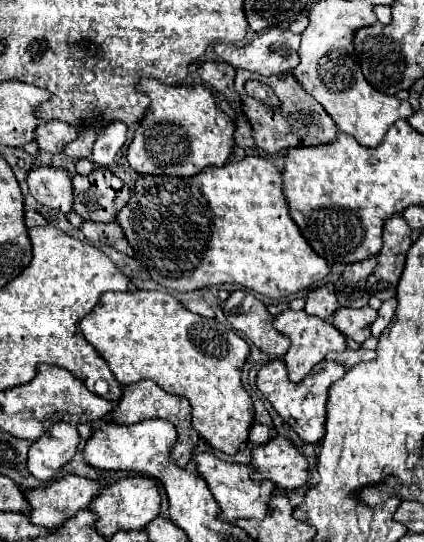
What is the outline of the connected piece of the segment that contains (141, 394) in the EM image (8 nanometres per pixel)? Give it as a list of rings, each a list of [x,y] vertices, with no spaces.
[[[139,380],[137,384],[129,384],[129,386],[123,388],[123,396],[121,396],[117,408],[109,414],[109,420],[115,422],[115,424],[135,424],[135,422],[149,420],[149,418],[163,418],[163,420],[169,420],[175,426],[177,442],[175,442],[175,446],[171,450],[171,458],[173,458],[173,462],[177,466],[185,468],[191,462],[193,446],[199,440],[199,434],[191,426],[191,406],[189,406],[189,402],[185,398],[181,398],[181,396],[167,394],[153,380]]]

